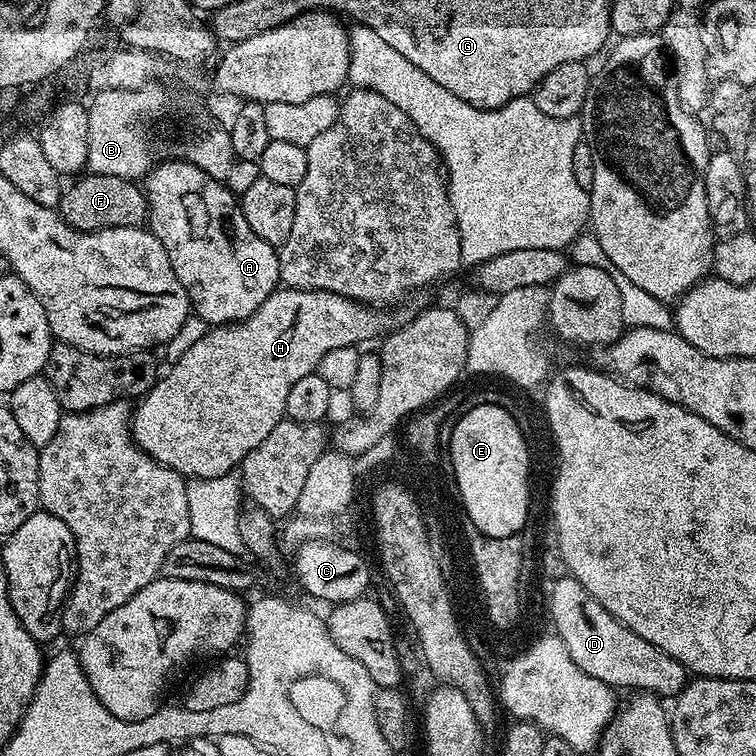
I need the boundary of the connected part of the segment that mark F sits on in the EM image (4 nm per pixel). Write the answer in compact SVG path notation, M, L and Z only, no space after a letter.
M84 174L69 184L72 185L69 188L67 185L61 191L58 211L66 224L80 232L97 232L103 228L138 228L148 219L148 197L135 180L107 177L106 174Z

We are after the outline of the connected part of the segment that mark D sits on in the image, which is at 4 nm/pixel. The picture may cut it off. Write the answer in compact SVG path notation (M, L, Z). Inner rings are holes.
M564 574L561 580L553 582L552 589L548 592L548 612L552 615L553 626L556 627L553 628L555 635L562 638L566 650L570 650L570 658L574 658L576 665L586 670L590 678L598 678L614 690L632 688L628 690L650 692L661 698L679 696L681 690L688 684L690 673L682 666L682 662L678 662L678 658L670 658L670 654L658 650L658 646L634 634L634 630L630 630L622 621L614 618L614 614L610 614L610 610L606 610L602 602L598 602L598 598L594 598L594 594L590 594L590 590L586 590L586 586L582 586L582 582L578 582L572 575Z

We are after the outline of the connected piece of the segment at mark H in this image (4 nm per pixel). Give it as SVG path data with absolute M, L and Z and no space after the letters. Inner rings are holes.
M283 286L277 287L276 291L270 294L270 298L266 298L266 302L262 302L262 306L258 306L258 310L254 310L254 314L250 314L250 318L237 320L235 324L222 324L209 327L207 329L208 333L205 336L198 337L177 358L176 365L165 376L163 373L157 379L153 388L135 405L132 413L133 440L135 440L136 445L149 458L157 460L162 466L174 469L175 472L179 472L185 478L218 478L219 476L226 475L228 472L237 471L240 465L243 464L246 454L250 454L250 450L254 450L254 446L258 446L258 442L262 442L262 438L266 438L266 434L270 434L270 430L274 430L274 426L278 426L278 422L285 419L286 398L290 394L290 389L294 386L294 382L299 382L301 378L313 375L318 362L322 362L322 358L326 358L326 354L330 354L330 350L360 346L363 345L363 340L372 340L376 335L379 337L385 331L383 328L388 324L388 316L384 312L387 311L381 310L376 306L361 304L359 300L347 300L346 297L339 296L333 292L302 290L301 288L286 288Z

